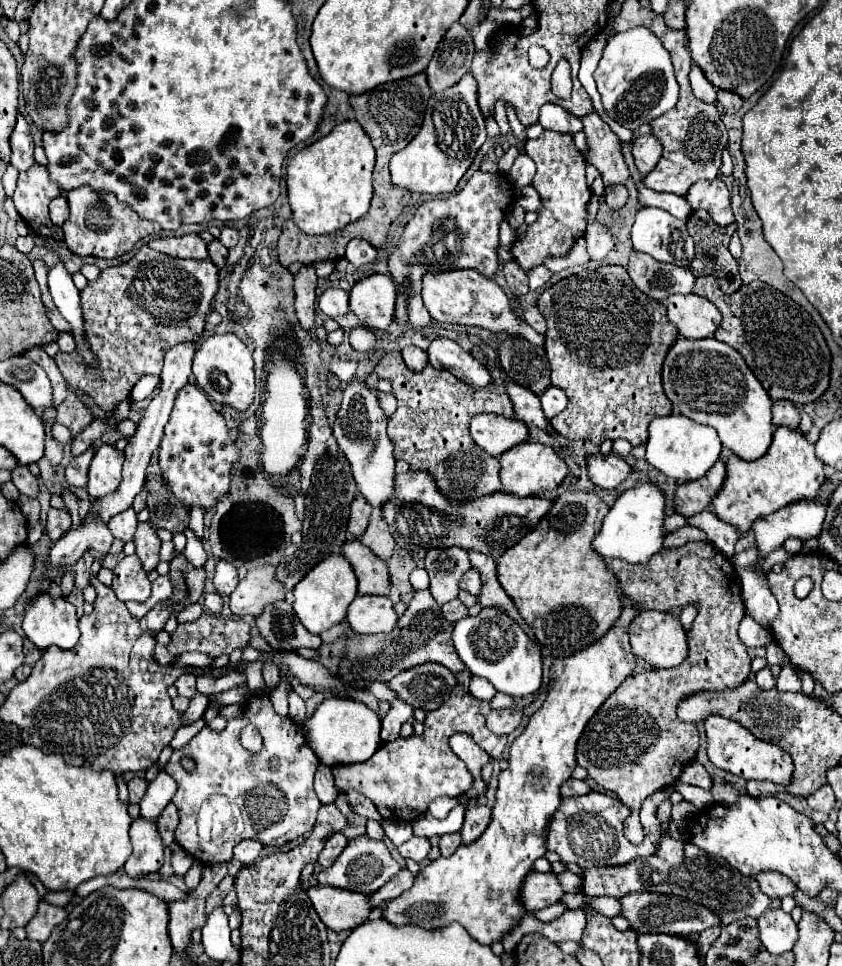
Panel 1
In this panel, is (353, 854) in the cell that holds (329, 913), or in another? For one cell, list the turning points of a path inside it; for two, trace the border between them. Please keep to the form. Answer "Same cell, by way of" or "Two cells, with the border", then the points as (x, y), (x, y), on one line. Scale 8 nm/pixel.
Two cells, with the border (319, 884), (323, 886), (339, 887), (340, 889), (345, 889), (354, 893), (363, 893), (364, 895), (369, 896)

